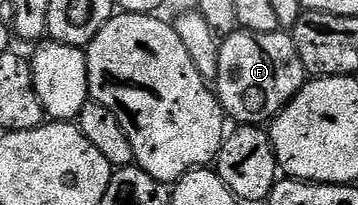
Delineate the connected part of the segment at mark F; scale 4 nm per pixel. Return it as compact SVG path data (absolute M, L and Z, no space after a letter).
M286 30L273 33L234 31L219 43L217 77L213 90L224 112L239 125L267 125L282 111L309 76L297 53L294 38Z

